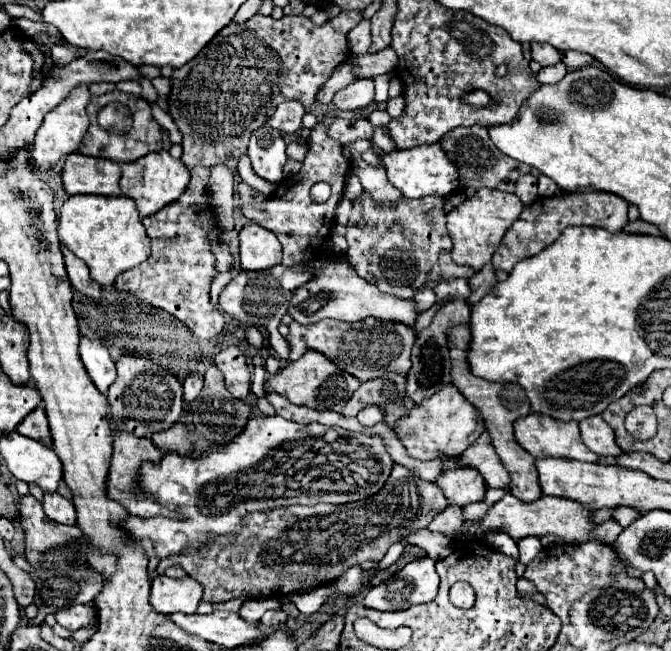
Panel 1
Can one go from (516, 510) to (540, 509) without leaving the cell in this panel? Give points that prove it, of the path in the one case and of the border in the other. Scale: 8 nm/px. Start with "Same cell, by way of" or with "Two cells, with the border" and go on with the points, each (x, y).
Same cell, by way of (528, 508)

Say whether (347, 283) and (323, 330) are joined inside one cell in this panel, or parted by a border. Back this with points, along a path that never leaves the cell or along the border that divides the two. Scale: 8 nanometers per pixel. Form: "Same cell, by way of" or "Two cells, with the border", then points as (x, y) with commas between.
Two cells, with the border (294, 321), (299, 324), (309, 325), (324, 319), (357, 323), (361, 320), (372, 318), (386, 323), (401, 323), (404, 324), (404, 327), (413, 329)

